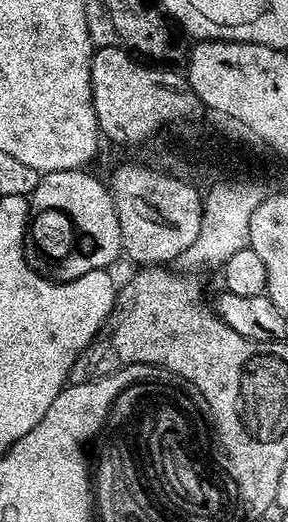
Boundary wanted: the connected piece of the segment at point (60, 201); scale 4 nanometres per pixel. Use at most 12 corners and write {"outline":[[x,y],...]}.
{"outline":[[80,168],[41,174],[28,201],[56,209],[76,240],[67,278],[123,256],[103,182]]}

